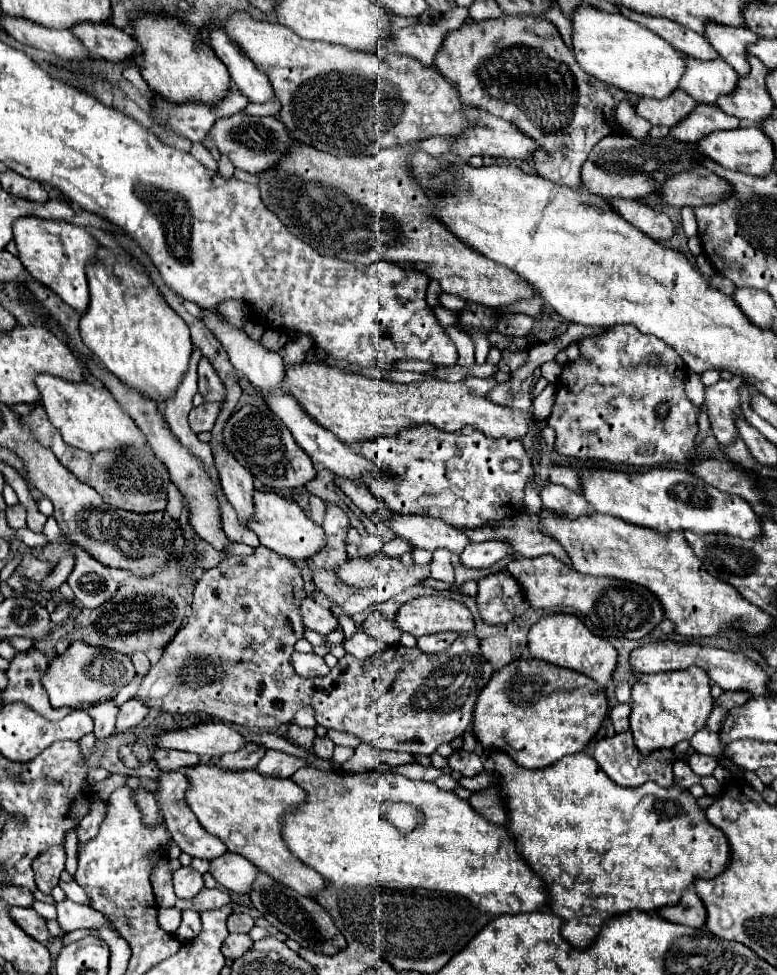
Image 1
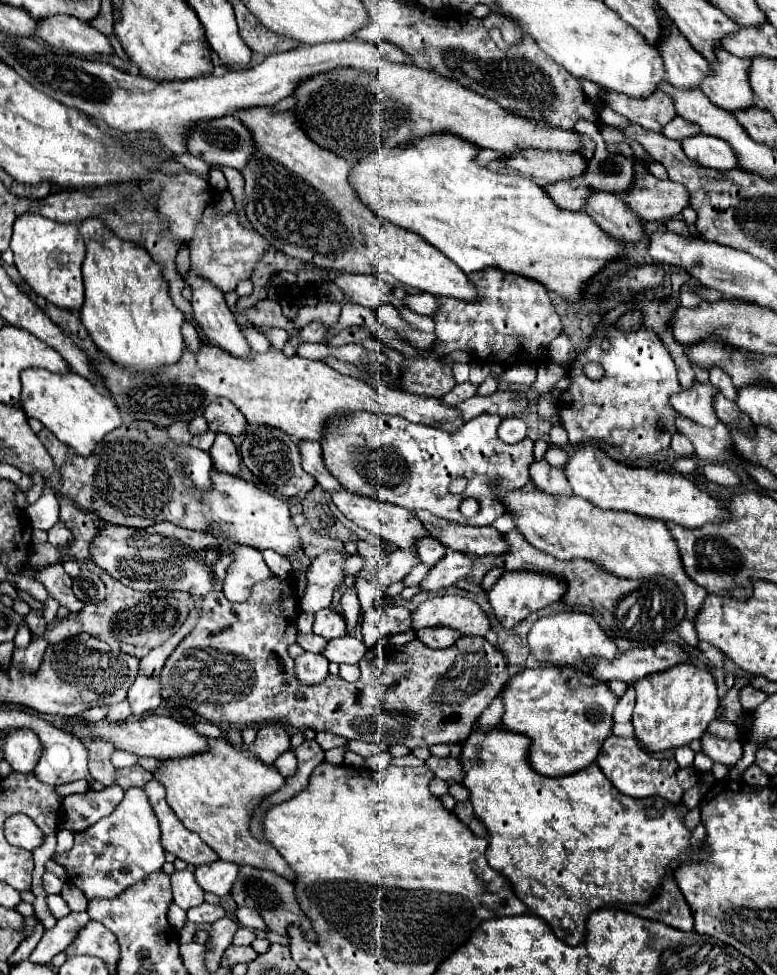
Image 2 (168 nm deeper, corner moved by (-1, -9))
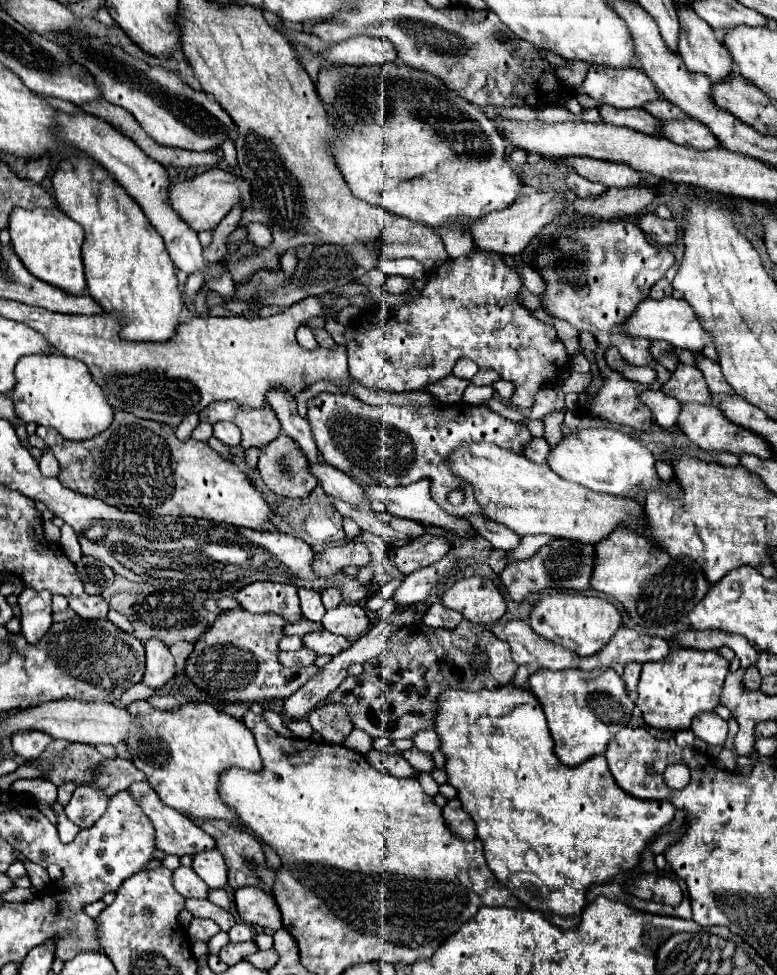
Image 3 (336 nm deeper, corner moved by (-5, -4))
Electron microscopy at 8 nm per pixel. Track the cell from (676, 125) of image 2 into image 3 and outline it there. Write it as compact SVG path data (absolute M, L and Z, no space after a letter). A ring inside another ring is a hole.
M666 99L650 101L650 103L644 105L644 109L646 109L648 113L652 113L652 115L654 115L656 119L660 119L660 121L664 121L664 119L684 119L684 117L686 117L686 113L680 111L680 107L668 103Z

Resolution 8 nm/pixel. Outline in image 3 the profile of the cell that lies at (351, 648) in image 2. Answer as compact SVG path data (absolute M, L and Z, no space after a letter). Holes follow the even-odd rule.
M326 629L322 631L314 631L314 633L306 633L302 637L302 645L310 651L314 651L316 655L338 655L340 651L344 651L346 647L350 647L352 643L340 635L334 635Z

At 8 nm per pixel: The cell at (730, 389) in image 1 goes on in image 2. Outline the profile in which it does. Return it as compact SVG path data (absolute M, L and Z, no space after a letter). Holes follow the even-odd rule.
M696 382L692 388L682 390L676 396L672 396L672 406L678 414L682 414L702 426L714 428L720 422L716 416L716 410L714 410L716 394L718 394L718 390L712 384Z

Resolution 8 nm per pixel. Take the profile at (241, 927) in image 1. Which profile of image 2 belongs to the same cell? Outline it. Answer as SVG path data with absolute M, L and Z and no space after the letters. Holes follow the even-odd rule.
M238 926L236 934L234 934L232 944L242 944L242 946L248 946L248 944L252 944L252 940L254 940L254 938L256 938L256 936L254 936L254 932L252 932L252 930L248 930L248 928L244 928L244 926Z

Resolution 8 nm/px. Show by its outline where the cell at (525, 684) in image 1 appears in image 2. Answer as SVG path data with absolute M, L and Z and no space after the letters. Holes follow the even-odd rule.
M558 666L518 672L508 680L500 698L504 704L500 728L530 738L528 762L542 776L568 776L592 764L610 736L612 712L618 704L606 682L592 678L588 672Z

